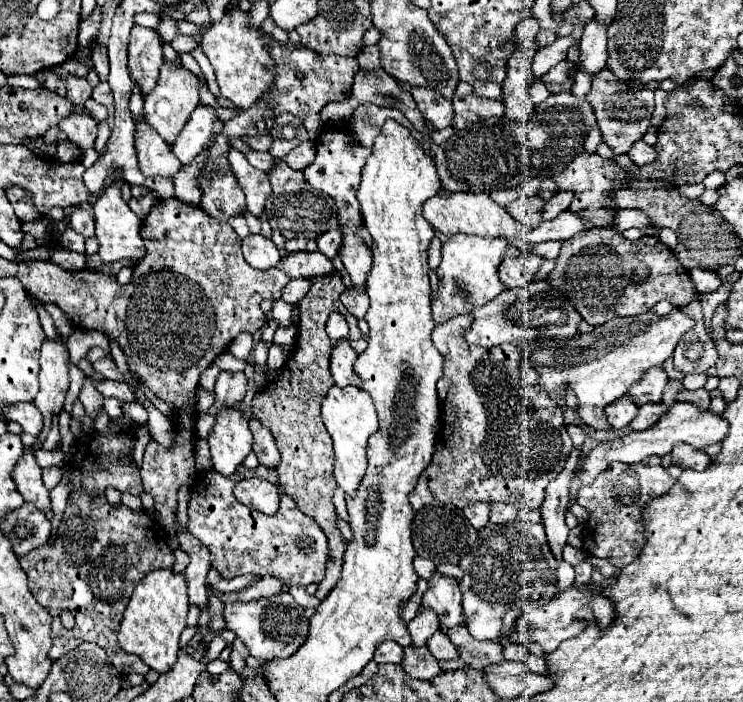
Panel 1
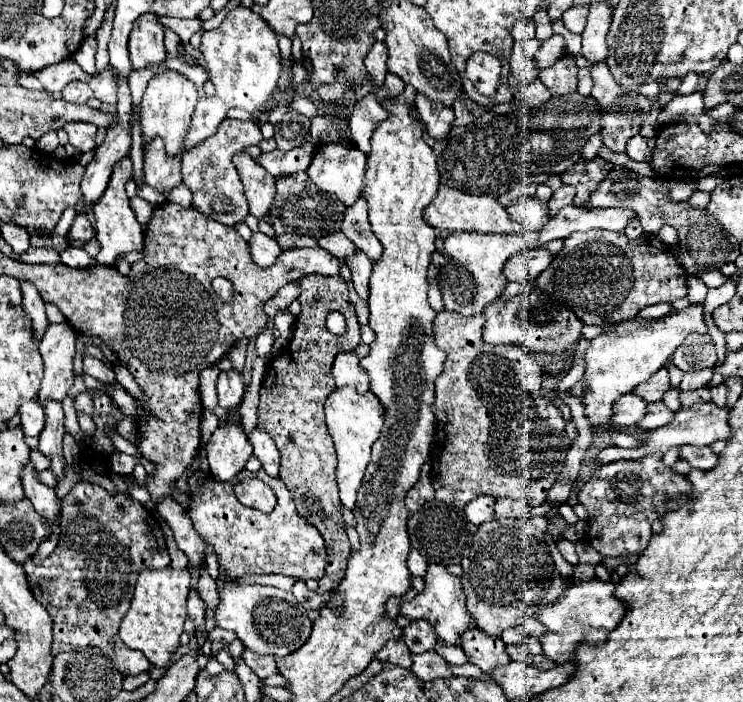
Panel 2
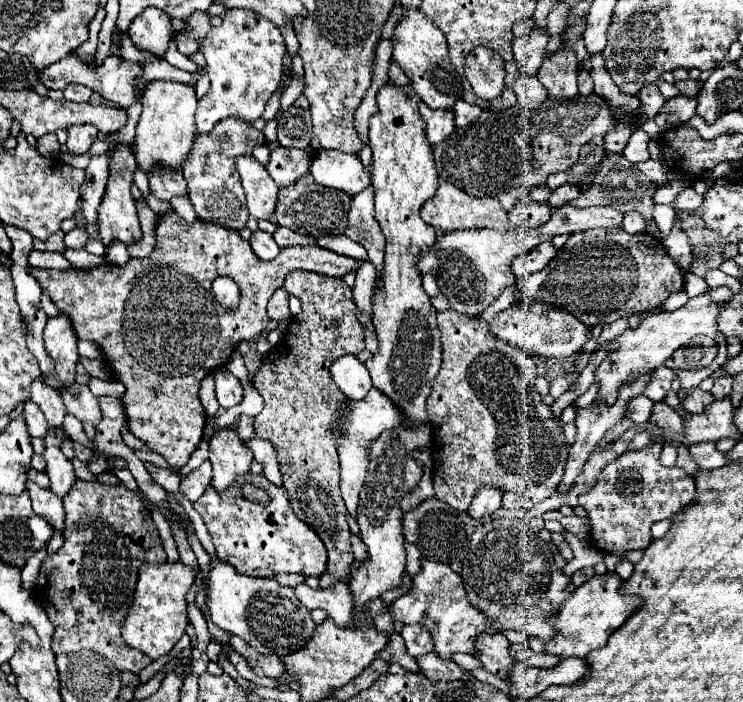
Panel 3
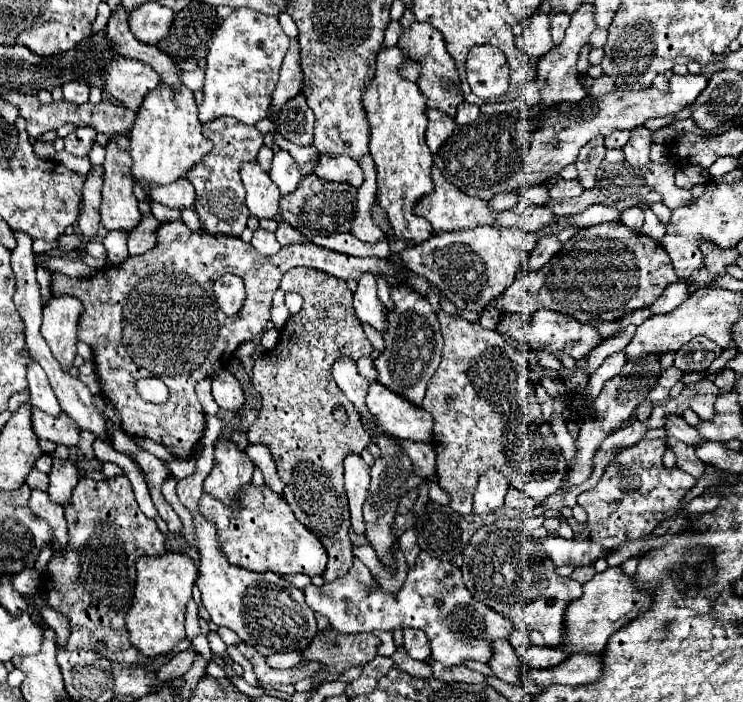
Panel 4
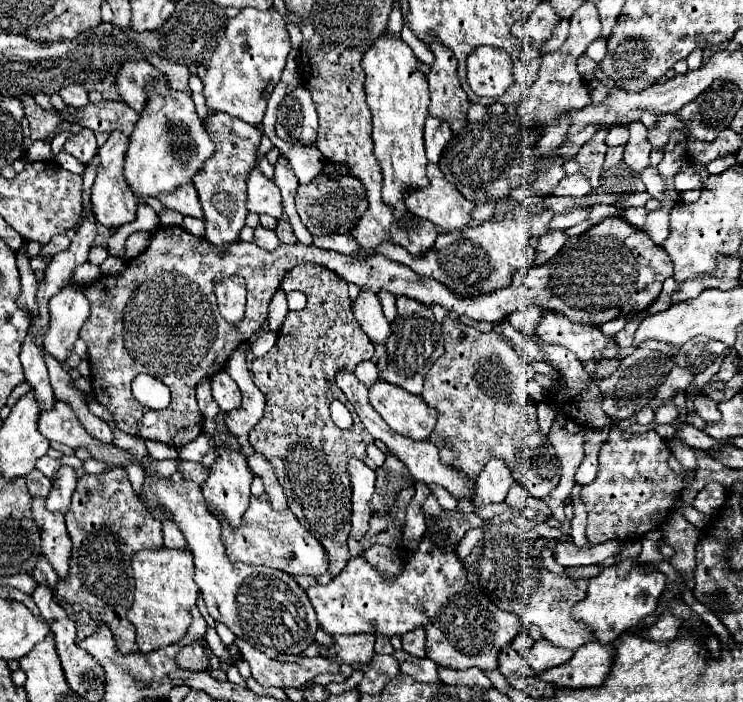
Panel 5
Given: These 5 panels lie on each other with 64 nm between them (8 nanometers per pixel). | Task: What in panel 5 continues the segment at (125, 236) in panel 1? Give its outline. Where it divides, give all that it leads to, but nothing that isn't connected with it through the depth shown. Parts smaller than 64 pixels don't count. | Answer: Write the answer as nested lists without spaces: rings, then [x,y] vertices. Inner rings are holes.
[[[112,132],[110,138],[106,140],[106,144],[98,150],[100,156],[100,168],[98,168],[98,176],[96,182],[92,186],[92,210],[96,212],[96,220],[106,226],[106,228],[118,228],[126,222],[136,220],[136,196],[132,194],[132,190],[128,188],[128,182],[124,178],[124,154],[128,150],[128,136],[124,136],[122,132]]]

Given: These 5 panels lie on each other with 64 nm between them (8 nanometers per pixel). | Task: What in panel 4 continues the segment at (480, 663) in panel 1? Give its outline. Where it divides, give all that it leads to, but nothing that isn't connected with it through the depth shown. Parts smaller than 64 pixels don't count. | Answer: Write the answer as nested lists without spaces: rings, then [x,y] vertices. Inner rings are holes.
[[[494,640],[492,644],[492,660],[488,666],[492,668],[494,676],[512,684],[512,686],[528,686],[528,680],[520,680],[520,668],[524,668],[512,650],[508,640]]]

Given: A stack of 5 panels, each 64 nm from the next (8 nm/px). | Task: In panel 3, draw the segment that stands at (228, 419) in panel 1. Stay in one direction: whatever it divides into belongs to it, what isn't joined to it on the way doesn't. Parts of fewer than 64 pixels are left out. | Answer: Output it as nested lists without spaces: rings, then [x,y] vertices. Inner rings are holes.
[[[222,428],[210,438],[210,464],[214,470],[212,486],[222,492],[228,488],[238,474],[246,474],[250,470],[250,462],[254,460],[246,442],[240,440],[236,430]]]

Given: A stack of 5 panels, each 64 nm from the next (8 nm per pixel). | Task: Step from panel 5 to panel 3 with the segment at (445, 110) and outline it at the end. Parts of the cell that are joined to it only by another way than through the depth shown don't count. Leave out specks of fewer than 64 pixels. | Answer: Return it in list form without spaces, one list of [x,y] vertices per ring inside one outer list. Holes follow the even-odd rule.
[[[404,8],[402,18],[394,26],[392,34],[394,42],[394,52],[392,52],[392,62],[396,62],[402,72],[408,74],[412,88],[418,92],[418,96],[430,106],[430,108],[442,108],[442,110],[452,110],[456,100],[462,94],[462,80],[452,66],[448,58],[448,46],[444,34],[434,26],[434,22],[418,12],[416,8]]]

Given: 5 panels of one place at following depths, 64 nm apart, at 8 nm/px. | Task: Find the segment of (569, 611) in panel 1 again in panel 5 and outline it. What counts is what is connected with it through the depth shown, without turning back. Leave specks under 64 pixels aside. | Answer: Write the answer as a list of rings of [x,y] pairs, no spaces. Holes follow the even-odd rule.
[[[622,560],[604,568],[598,576],[588,580],[586,598],[574,604],[572,618],[584,622],[600,644],[610,644],[624,630],[636,628],[644,616],[656,610],[658,598],[666,590],[666,576],[656,568],[652,568],[648,574],[642,568],[644,566],[636,566],[634,560]]]

